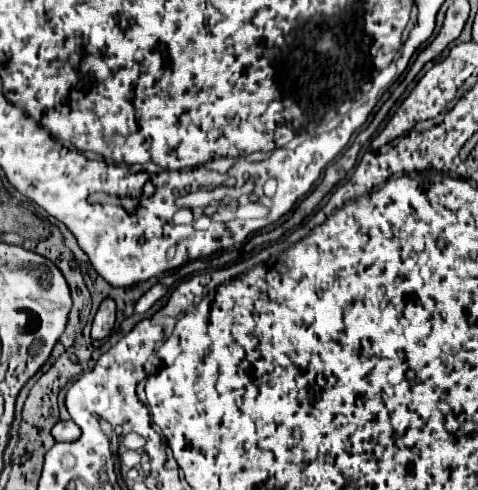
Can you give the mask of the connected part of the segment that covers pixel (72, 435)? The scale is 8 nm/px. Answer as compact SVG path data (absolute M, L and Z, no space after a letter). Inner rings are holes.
M72 420L68 422L56 422L56 426L52 428L52 436L56 438L56 442L74 442L78 440L82 434L82 430L78 430L78 424L74 424Z

